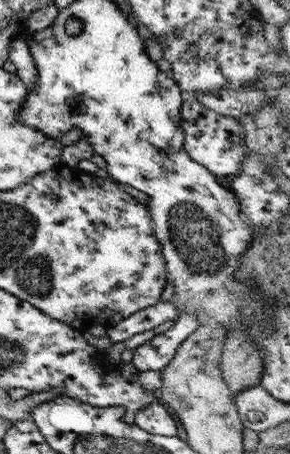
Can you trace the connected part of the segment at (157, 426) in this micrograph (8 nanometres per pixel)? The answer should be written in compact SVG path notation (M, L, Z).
M155 401L142 408L139 408L134 415L134 425L158 436L175 436L176 422L172 419L169 412L162 402Z

